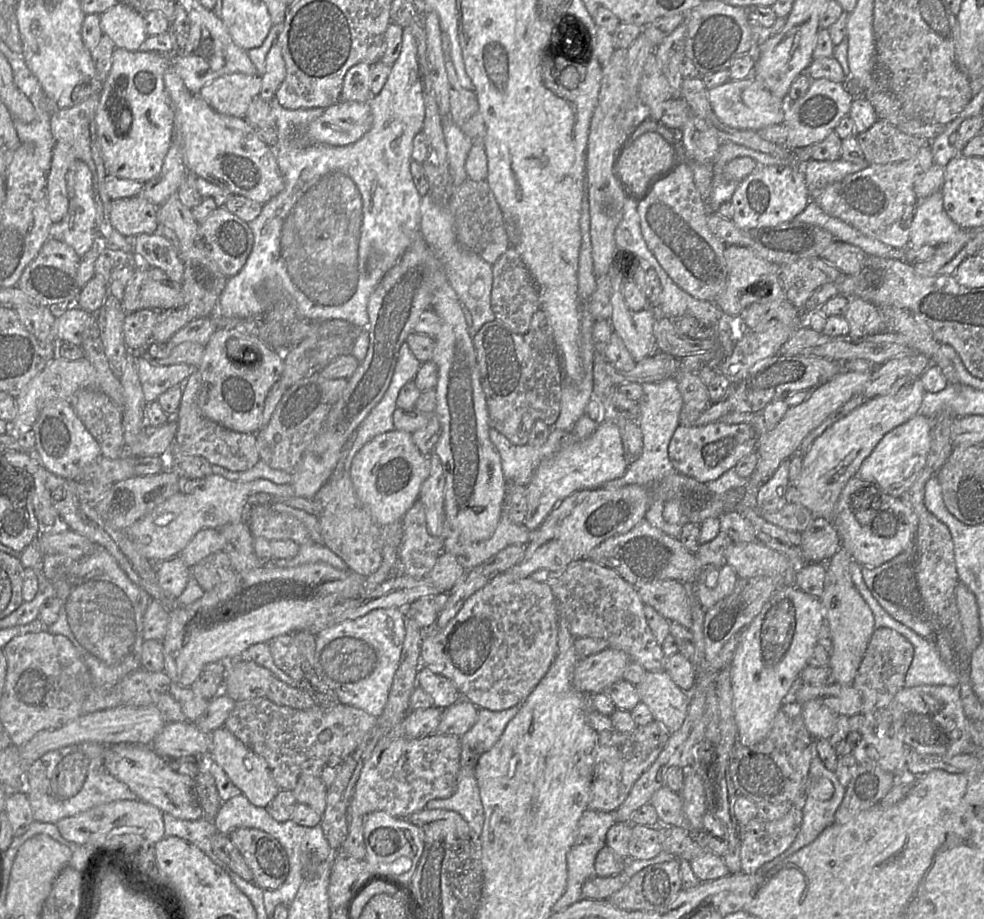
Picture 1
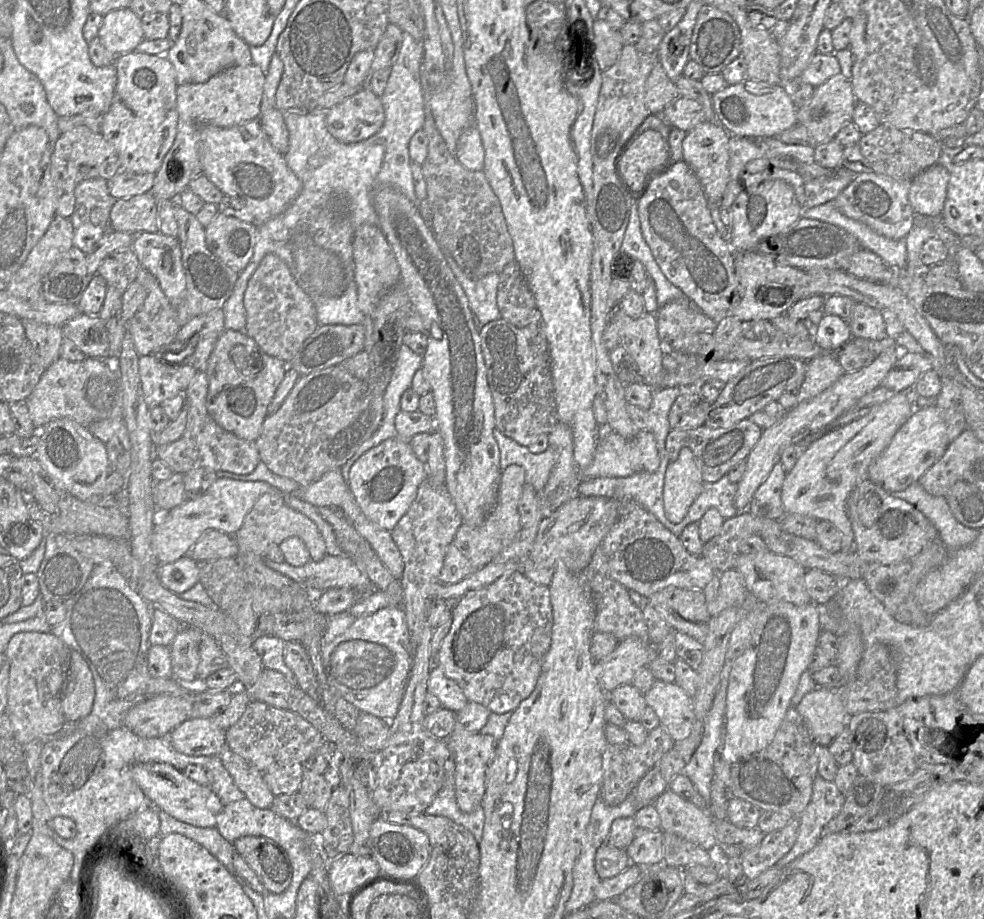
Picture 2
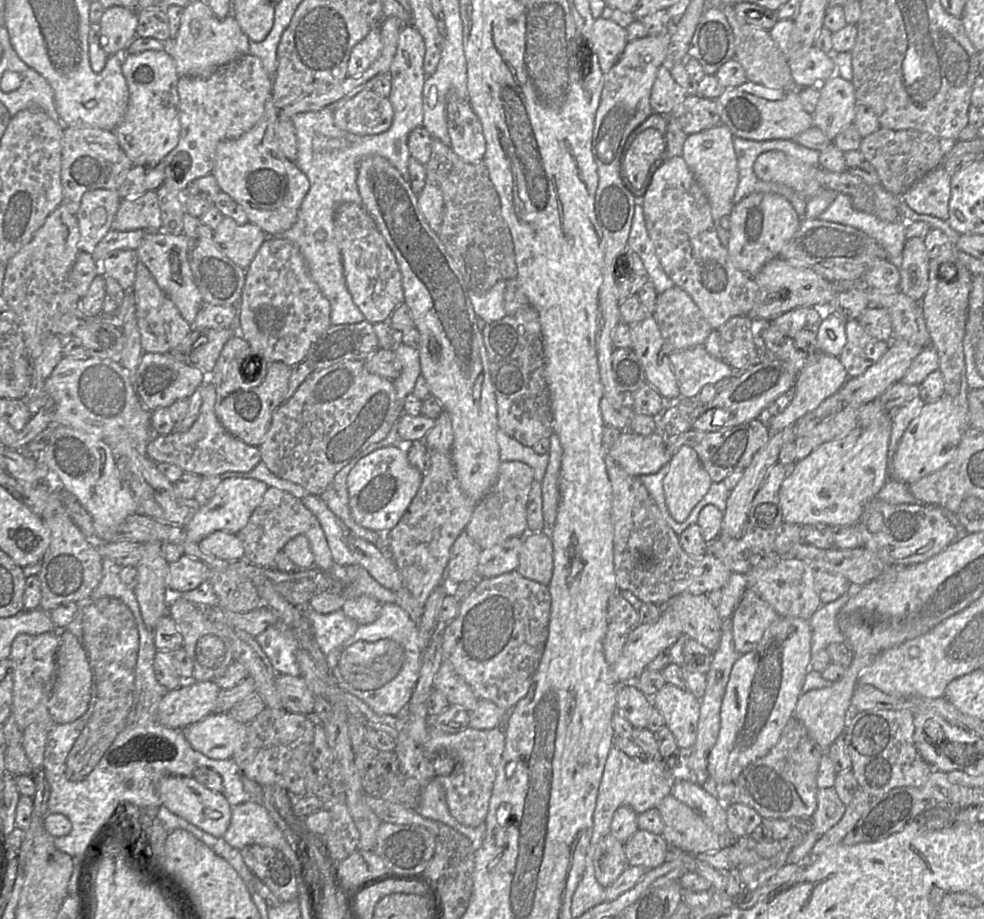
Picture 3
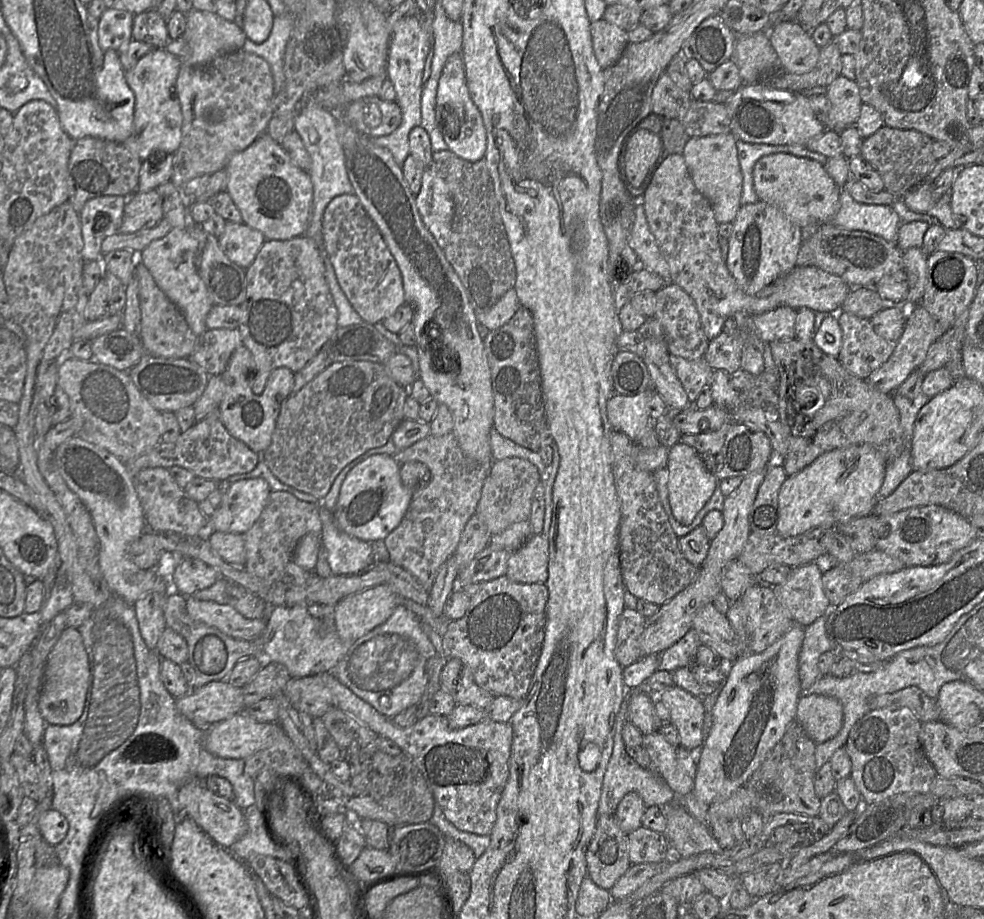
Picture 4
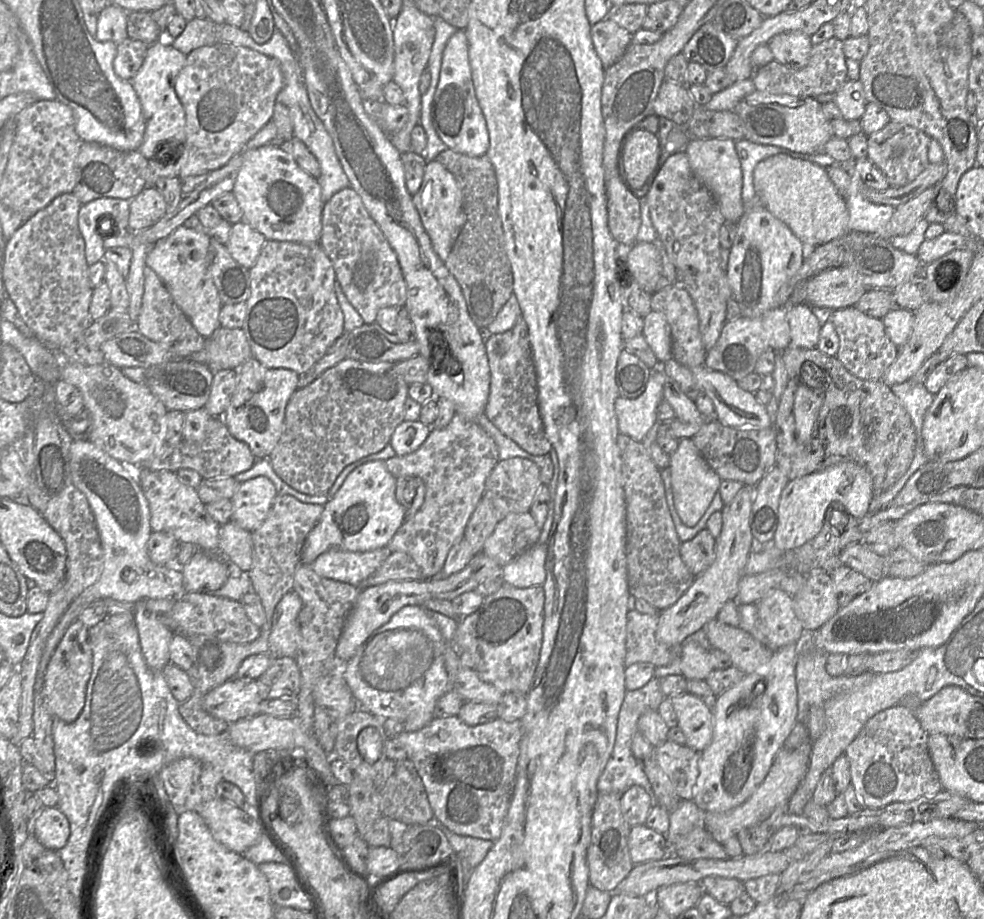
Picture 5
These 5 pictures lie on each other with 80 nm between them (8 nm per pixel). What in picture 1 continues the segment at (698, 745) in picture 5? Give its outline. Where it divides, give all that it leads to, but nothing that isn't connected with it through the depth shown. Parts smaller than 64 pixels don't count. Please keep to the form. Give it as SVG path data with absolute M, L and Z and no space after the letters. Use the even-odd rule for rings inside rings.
M647 671L635 687L654 720L670 735L681 728L688 714L690 694L679 688L665 671Z

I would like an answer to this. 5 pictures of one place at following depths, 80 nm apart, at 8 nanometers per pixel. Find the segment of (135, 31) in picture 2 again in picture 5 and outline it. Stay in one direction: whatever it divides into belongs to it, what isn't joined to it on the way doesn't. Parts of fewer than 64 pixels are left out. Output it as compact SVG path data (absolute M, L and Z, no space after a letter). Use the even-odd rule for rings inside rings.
M107 4L98 14L96 40L100 42L111 41L116 45L124 41L128 38L127 19L128 12L123 8Z

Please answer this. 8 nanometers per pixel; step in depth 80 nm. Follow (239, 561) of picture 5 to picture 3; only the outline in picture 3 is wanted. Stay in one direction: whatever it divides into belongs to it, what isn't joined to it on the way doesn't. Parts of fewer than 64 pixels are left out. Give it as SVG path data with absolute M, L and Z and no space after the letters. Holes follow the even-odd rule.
M215 531L199 543L200 550L225 561L236 561L244 557L244 548L236 534Z

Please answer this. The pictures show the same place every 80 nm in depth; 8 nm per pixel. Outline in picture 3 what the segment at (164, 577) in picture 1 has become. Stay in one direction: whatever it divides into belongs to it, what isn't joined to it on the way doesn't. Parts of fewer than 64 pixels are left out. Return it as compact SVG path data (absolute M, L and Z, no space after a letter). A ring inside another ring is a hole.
M183 555L174 563L169 564L167 586L173 594L196 589L208 581L211 569L201 560Z

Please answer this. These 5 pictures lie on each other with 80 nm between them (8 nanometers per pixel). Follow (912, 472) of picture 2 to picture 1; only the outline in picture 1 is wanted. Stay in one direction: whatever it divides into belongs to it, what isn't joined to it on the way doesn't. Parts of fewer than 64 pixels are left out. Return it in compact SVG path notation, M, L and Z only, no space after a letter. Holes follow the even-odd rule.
M917 414L888 432L863 461L855 476L871 482L885 494L900 497L916 481L925 467L931 447L933 420Z

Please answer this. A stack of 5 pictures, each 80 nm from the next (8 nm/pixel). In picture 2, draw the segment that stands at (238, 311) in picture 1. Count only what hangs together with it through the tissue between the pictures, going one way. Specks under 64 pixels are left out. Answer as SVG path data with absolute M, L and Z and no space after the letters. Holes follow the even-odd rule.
M408 32L402 33L402 45L384 93L380 96L385 120L381 129L369 138L355 142L342 143L335 139L326 128L326 113L282 112L289 133L289 148L284 154L288 167L302 182L302 190L290 206L279 215L258 224L256 244L247 266L239 273L231 296L221 308L224 313L225 329L244 331L246 311L244 293L248 281L261 260L267 254L275 254L288 266L298 286L308 295L316 309L319 324L363 324L364 351L368 353L373 346L373 324L358 307L357 285L354 279L353 238L356 229L362 224L378 225L378 216L372 204L371 194L378 185L391 185L409 200L417 204L413 177L410 169L409 141L413 134L423 128L425 121L424 90L421 82L421 68L424 56L422 41L416 40Z

